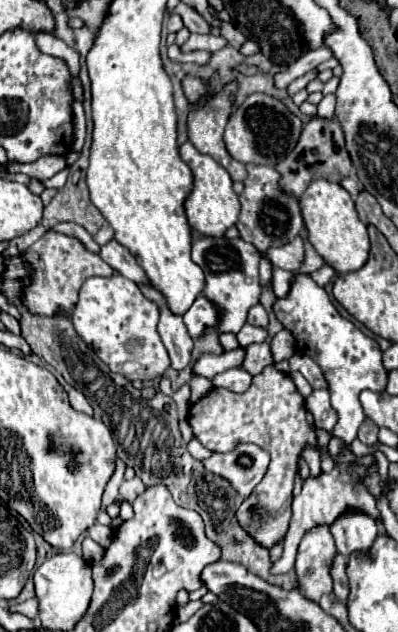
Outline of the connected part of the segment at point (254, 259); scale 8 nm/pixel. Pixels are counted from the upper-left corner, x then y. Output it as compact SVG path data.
M202 238L202 240L194 240L192 244L192 260L204 270L204 276L206 276L202 294L220 310L216 330L220 334L224 332L238 334L240 328L246 324L248 310L254 304L258 304L260 292L262 292L260 276L258 276L260 252L252 244L244 242L242 238L234 238L234 240Z

